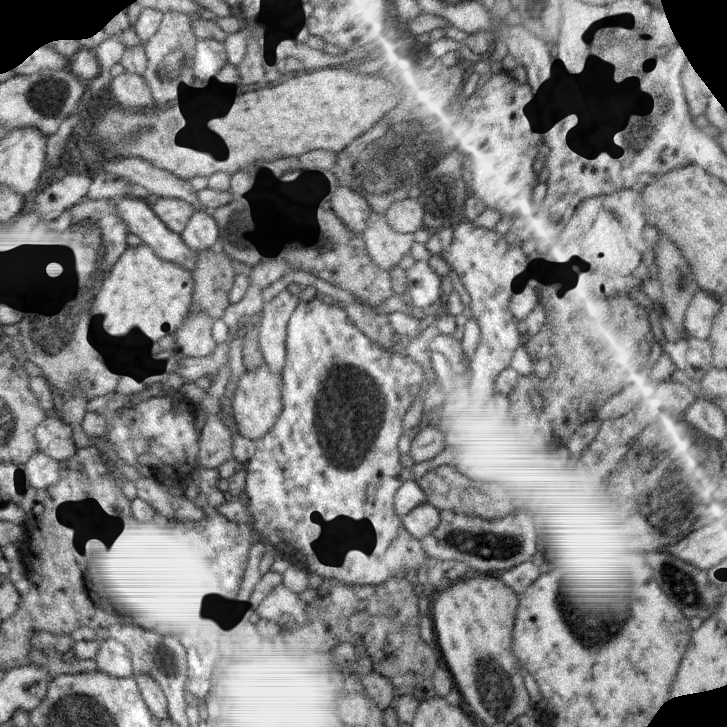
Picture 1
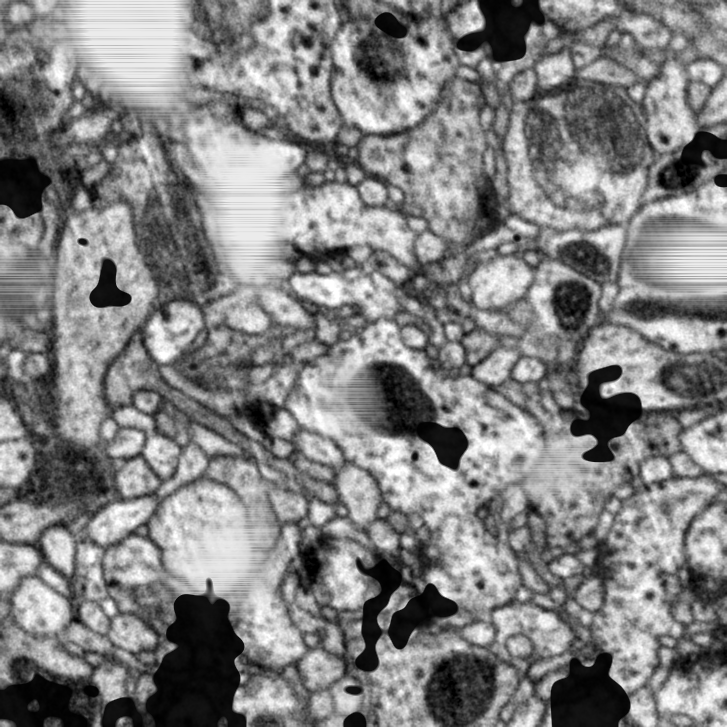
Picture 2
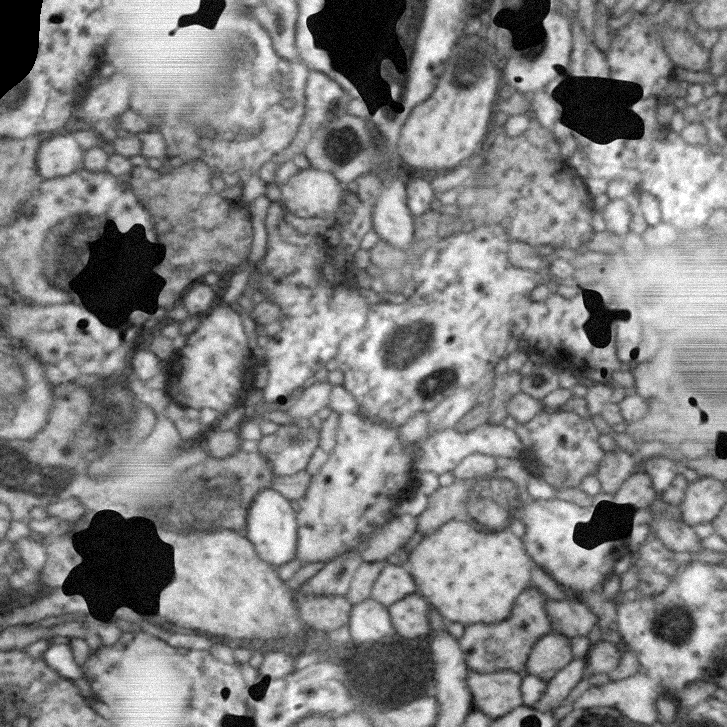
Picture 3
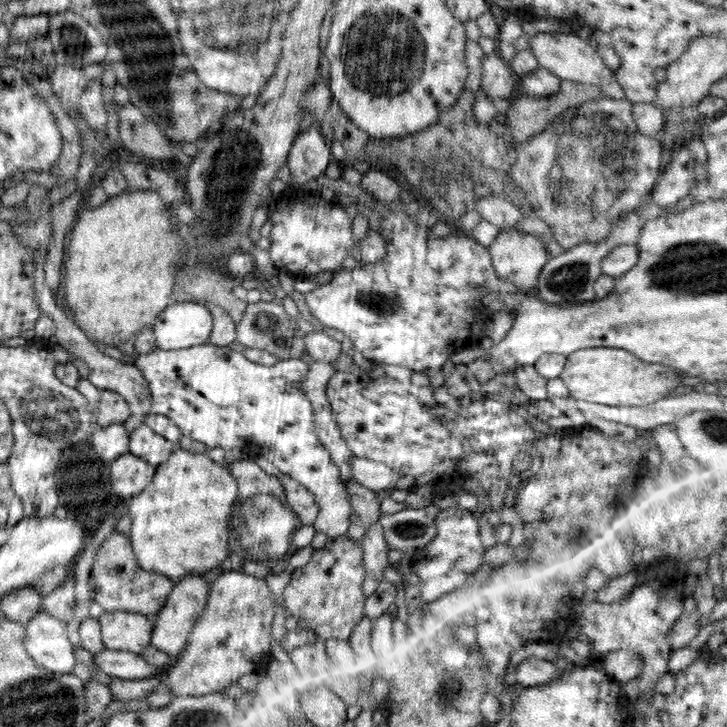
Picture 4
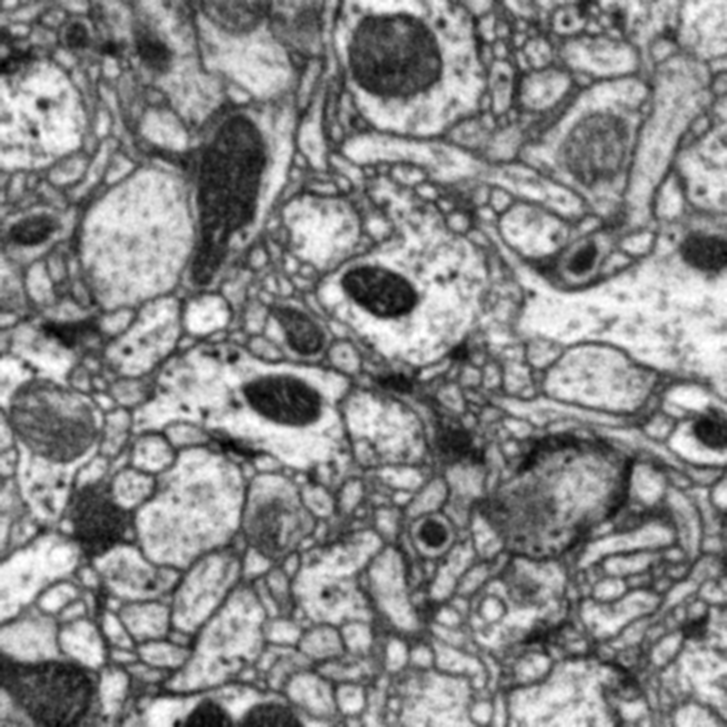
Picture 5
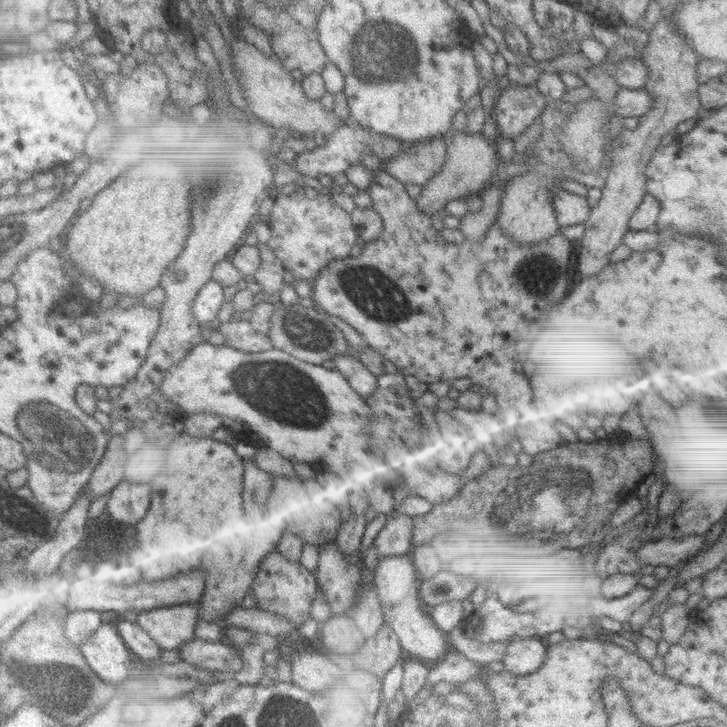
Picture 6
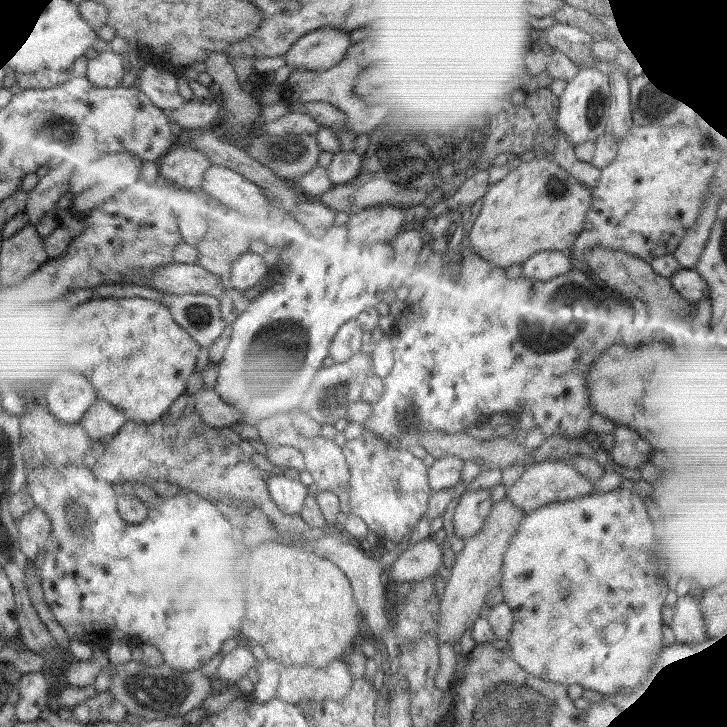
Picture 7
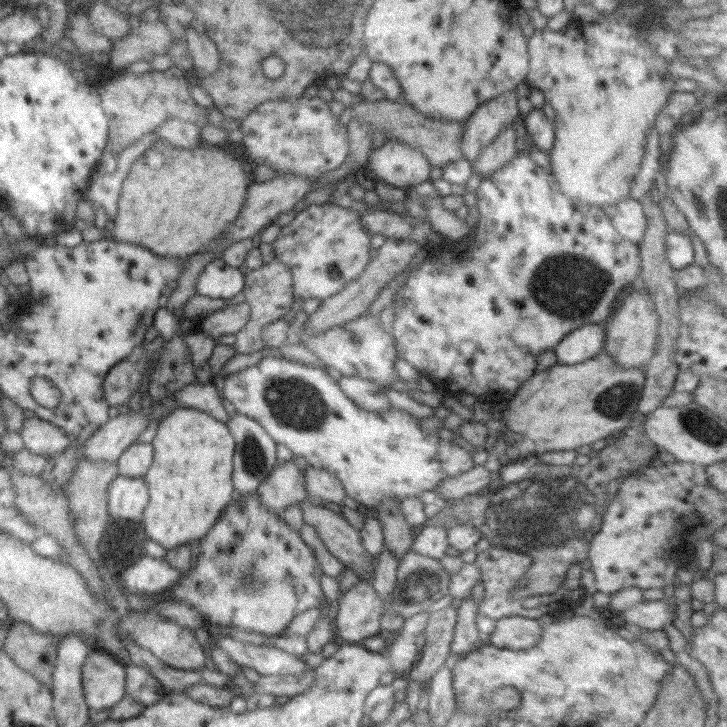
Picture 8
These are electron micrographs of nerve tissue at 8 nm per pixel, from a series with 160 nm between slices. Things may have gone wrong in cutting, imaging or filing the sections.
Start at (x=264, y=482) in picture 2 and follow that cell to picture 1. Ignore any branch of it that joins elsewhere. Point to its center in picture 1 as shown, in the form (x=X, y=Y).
(x=212, y=279)

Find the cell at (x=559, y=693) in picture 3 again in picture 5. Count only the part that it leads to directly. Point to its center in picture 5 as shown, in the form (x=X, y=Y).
(x=163, y=654)

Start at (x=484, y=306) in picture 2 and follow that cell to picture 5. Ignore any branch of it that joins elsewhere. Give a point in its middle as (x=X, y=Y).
(x=537, y=235)

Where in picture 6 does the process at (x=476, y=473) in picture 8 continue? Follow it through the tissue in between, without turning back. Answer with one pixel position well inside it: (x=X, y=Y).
(x=435, y=487)

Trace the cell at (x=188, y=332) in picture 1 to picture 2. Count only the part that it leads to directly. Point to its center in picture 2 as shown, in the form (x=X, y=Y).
(x=291, y=507)

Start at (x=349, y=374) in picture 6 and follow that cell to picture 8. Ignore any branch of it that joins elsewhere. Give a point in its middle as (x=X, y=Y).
(x=369, y=395)

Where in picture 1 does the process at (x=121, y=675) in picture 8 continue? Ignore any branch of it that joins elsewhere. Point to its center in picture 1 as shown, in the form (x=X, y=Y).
(x=17, y=161)

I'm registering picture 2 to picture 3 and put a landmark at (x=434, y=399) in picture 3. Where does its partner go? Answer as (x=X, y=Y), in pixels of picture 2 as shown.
(x=350, y=441)

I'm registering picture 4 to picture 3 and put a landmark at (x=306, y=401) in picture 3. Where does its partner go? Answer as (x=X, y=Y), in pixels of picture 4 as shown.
(x=301, y=327)

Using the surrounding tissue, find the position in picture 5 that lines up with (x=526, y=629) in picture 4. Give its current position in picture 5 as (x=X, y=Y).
(x=527, y=632)

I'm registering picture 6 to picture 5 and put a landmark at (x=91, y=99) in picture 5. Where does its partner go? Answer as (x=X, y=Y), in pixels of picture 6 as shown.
(x=87, y=101)

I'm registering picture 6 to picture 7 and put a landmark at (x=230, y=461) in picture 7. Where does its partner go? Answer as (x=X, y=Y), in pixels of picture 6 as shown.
(x=191, y=350)

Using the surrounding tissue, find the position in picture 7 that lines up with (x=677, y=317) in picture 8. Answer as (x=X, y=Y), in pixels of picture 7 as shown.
(x=640, y=230)

